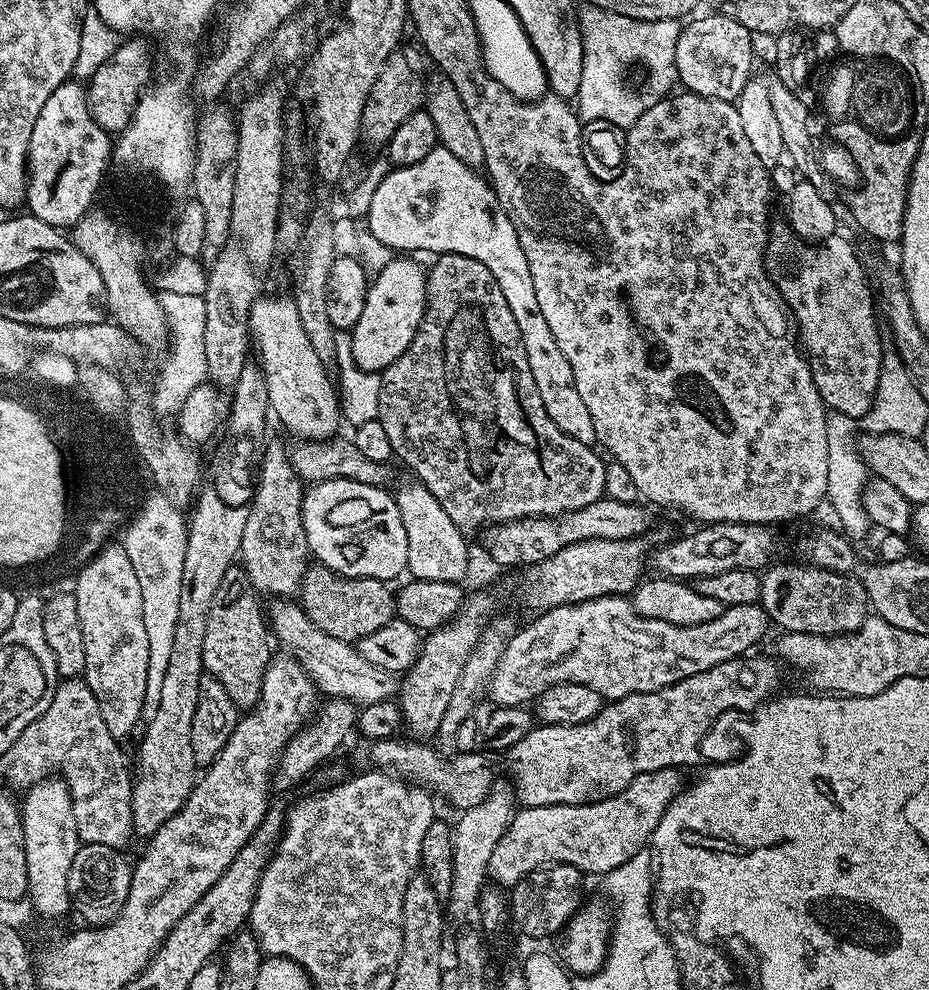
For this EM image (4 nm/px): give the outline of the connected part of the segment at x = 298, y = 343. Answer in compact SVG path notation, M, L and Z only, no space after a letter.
M261 295L254 302L248 315L248 335L254 345L258 363L265 374L266 388L269 390L269 406L271 415L277 416L290 431L293 437L301 440L331 440L342 425L342 407L337 385L328 377L329 369L314 354L314 346L310 346L310 338L306 338L306 330L302 330L302 318L298 318L298 306L287 295Z

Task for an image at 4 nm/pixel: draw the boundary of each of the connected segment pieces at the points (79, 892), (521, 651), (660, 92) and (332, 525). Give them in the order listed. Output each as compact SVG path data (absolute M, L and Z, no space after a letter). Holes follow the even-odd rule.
M81 843L78 854L74 854L74 863L70 866L70 894L75 915L80 915L85 925L103 926L118 918L130 894L134 867L133 861L124 855L119 848L86 843Z
M603 596L581 604L558 606L535 618L537 620L529 628L522 629L517 636L515 633L504 645L504 654L486 685L493 705L502 708L528 706L548 688L559 684L590 686L608 702L639 692L657 692L674 682L682 682L682 678L702 674L702 670L710 670L710 666L751 653L755 649L752 647L770 629L768 614L759 603L725 607L723 614L710 622L682 626L638 614L628 596Z
M591 6L581 7L578 12L580 18L580 33L582 34L582 86L578 86L578 94L574 98L576 115L581 121L601 120L602 122L614 122L614 126L625 130L632 127L638 118L650 106L654 106L663 97L677 87L678 77L676 75L676 47L682 27L680 20L635 20L626 18L622 14L607 12L601 8ZM640 60L642 67L648 71L645 78L644 88L641 92L631 92L628 89L628 64Z
M323 480L320 484L311 485L304 493L304 501L302 502L302 522L306 530L306 538L308 539L308 551L313 557L316 556L321 565L337 572L339 576L361 576L362 578L374 578L385 582L392 582L395 576L405 575L408 567L408 546L406 544L406 526L402 526L402 514L398 514L398 506L396 505L396 497L391 491L387 492L387 487L377 486L374 484L363 484L362 482L354 482L353 480Z

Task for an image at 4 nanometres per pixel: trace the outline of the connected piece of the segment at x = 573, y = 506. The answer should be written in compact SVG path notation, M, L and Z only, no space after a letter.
M441 252L433 260L436 261L433 262L432 268L430 264L427 269L428 285L424 317L414 334L414 342L410 342L406 354L402 354L398 362L394 362L380 373L376 419L380 420L386 429L393 457L397 461L400 459L416 475L413 477L434 494L434 498L441 503L442 509L446 510L454 525L465 534L476 531L479 533L491 525L505 524L508 520L521 520L527 516L561 516L563 512L582 510L584 506L590 506L590 502L605 499L604 487L608 469L605 457L592 444L584 444L578 438L561 430L554 422L554 418L546 414L542 394L538 394L538 382L534 382L534 370L530 370L522 330L518 330L518 322L514 318L514 313L510 311L510 302L506 302L502 290L498 290L494 274L490 274L490 270L486 270L486 266L478 262L478 258L470 258L466 254Z

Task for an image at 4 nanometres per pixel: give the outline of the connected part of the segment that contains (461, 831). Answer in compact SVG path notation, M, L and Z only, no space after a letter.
M493 790L482 802L465 808L459 813L460 822L455 823L452 839L454 882L446 901L446 912L449 917L464 916L471 908L473 911L479 905L480 893L486 887L484 876L486 880L489 875L490 854L494 854L494 846L498 846L502 834L506 834L518 811L517 801L507 791L505 792Z

